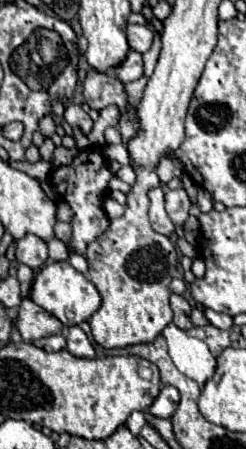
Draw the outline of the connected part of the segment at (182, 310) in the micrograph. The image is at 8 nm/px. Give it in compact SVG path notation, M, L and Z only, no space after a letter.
M172 294L170 304L172 304L172 310L174 310L174 324L182 330L190 330L192 328L192 322L190 322L192 308L190 308L188 300L180 294Z

